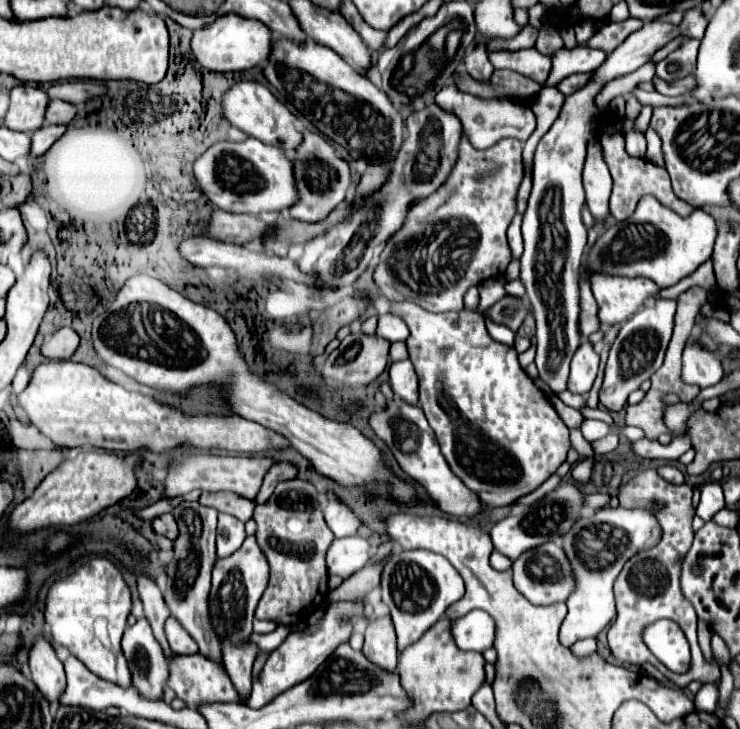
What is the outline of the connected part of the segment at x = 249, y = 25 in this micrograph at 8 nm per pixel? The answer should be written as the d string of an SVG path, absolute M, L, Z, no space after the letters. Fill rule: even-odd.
M223 14L217 16L211 24L199 28L191 36L191 54L199 62L199 66L213 72L235 72L247 70L255 64L267 60L267 52L271 46L271 30L265 28L259 20L249 20L239 14Z

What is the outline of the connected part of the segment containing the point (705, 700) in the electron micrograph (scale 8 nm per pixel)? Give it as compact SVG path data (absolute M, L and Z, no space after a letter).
M705 684L705 686L701 686L701 690L699 690L699 694L695 694L695 708L697 710L701 710L701 712L715 712L715 704L717 704L717 700L719 697L718 688L713 684Z

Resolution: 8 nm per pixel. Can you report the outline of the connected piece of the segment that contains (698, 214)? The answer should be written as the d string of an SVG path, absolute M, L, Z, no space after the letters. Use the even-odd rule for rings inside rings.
M643 196L631 218L607 228L595 242L587 256L587 268L589 272L643 276L651 278L659 288L669 288L711 258L715 228L715 218L703 210L693 210L683 218L659 204L655 196Z

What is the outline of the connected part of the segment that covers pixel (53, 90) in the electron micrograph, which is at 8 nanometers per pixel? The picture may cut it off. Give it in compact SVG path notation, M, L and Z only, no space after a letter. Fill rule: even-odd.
M63 82L63 84L53 84L47 94L49 98L59 98L65 100L69 104L81 104L85 102L89 96L99 96L105 92L105 86L93 84L93 82Z

